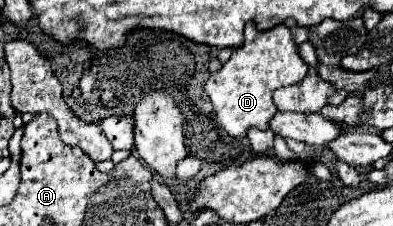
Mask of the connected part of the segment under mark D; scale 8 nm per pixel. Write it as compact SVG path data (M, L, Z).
M246 23L244 45L236 47L232 57L220 71L210 73L206 81L206 95L214 105L218 123L230 137L242 139L248 127L268 129L270 119L276 115L272 91L284 85L294 85L306 75L308 65L298 57L296 43L286 25L276 25L268 31L258 31L256 23Z

